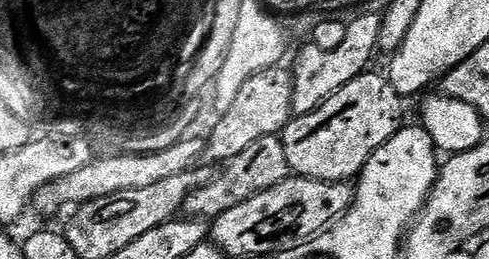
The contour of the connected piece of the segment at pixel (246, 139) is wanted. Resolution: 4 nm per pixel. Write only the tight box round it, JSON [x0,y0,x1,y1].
[202,66,295,166]

